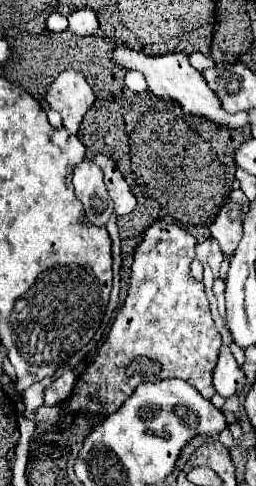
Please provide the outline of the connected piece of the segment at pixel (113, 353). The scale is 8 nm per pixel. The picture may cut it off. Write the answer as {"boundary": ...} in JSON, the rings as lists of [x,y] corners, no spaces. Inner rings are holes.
{"boundary":[[[154,222],[136,246],[130,290],[124,306],[108,332],[94,362],[78,378],[72,398],[64,404],[70,412],[110,414],[138,384],[182,378],[204,398],[214,394],[212,368],[218,360],[222,338],[214,326],[204,284],[190,274],[196,238],[176,224]]]}

